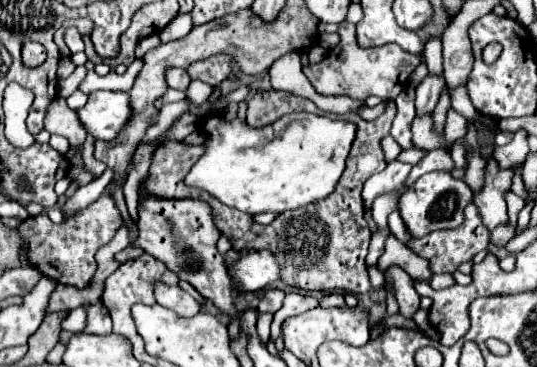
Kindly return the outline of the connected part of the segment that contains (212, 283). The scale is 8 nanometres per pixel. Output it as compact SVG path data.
M142 182L138 188L138 230L140 236L136 244L162 260L180 280L192 284L206 300L210 300L220 312L228 314L232 320L228 324L230 342L240 336L240 318L234 306L234 288L226 272L224 258L216 248L220 230L212 220L212 210L202 200L168 200L168 198L150 198L142 194Z

